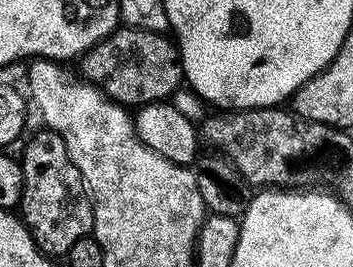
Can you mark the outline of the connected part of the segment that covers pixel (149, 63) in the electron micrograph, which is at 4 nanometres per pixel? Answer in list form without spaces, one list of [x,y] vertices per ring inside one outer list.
[[[121,25],[96,46],[91,46],[79,59],[79,73],[85,82],[98,87],[107,98],[125,108],[139,108],[149,102],[171,99],[172,93],[184,82],[180,52],[171,37],[160,32]]]

